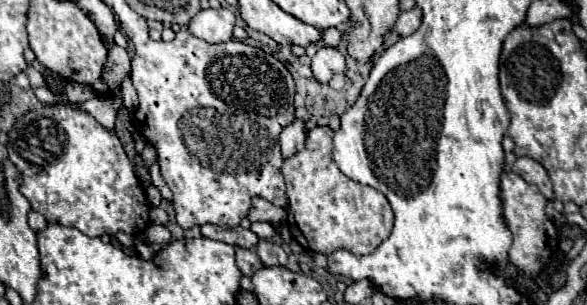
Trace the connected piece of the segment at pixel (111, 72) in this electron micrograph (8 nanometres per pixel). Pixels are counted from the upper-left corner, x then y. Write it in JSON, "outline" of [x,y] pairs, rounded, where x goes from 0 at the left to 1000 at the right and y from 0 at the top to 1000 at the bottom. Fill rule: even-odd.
{"outline":[[[194,151],[184,170],[184,197],[177,210],[177,275],[184,275],[184,289],[201,289],[204,262],[215,256],[221,243],[221,190],[215,177],[211,157]]]}

